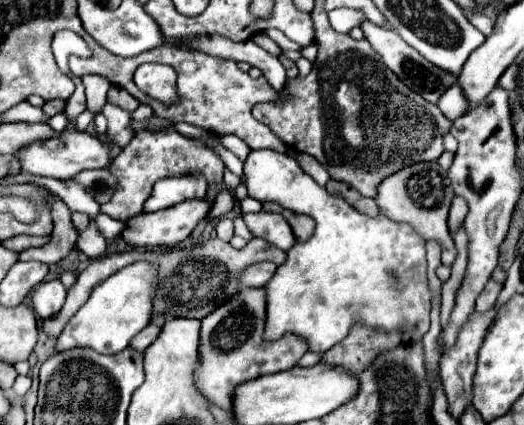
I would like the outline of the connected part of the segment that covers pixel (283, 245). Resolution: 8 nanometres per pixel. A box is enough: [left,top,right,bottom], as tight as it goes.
[242,210,296,252]

